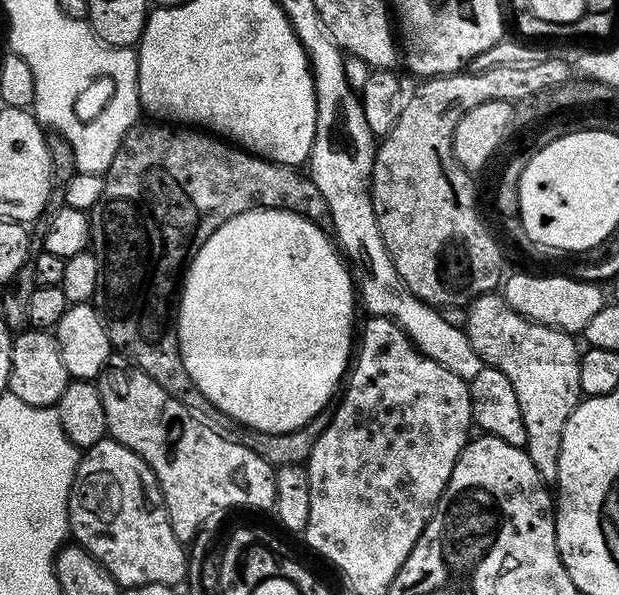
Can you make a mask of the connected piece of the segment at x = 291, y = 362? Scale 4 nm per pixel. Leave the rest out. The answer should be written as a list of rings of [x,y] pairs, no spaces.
[[[252,208],[248,212],[230,218],[222,226],[218,226],[218,230],[214,230],[214,234],[206,238],[206,242],[183,273],[182,291],[178,296],[178,315],[175,317],[175,322],[186,374],[190,374],[195,391],[199,395],[201,392],[218,411],[225,412],[230,419],[245,424],[243,426],[245,429],[258,432],[293,432],[295,428],[310,422],[319,412],[329,407],[328,399],[332,395],[333,397],[337,395],[349,371],[350,357],[354,352],[354,332],[352,336],[354,280],[341,253],[334,247],[329,233],[327,231],[324,233],[320,227],[321,225],[315,220],[308,220],[304,216],[281,208]]]

